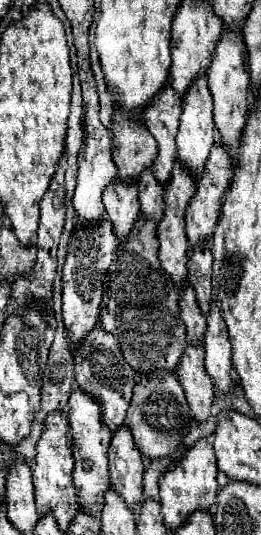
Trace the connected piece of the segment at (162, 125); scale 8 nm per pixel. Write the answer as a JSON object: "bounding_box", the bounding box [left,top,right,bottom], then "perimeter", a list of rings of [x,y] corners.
{"bounding_box":[142,84,182,184],"perimeter":[[[166,84],[166,88],[158,92],[158,100],[154,100],[154,104],[150,104],[146,112],[142,112],[146,128],[158,142],[158,156],[152,164],[152,170],[154,176],[158,176],[160,184],[166,184],[176,160],[174,138],[178,132],[180,112],[182,112],[182,98],[178,96],[178,92],[174,92],[174,88],[170,88],[170,84]]]}

